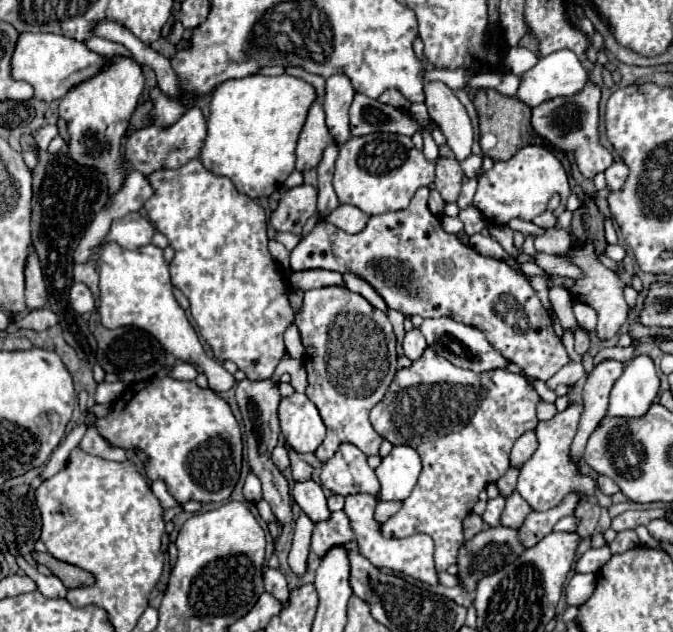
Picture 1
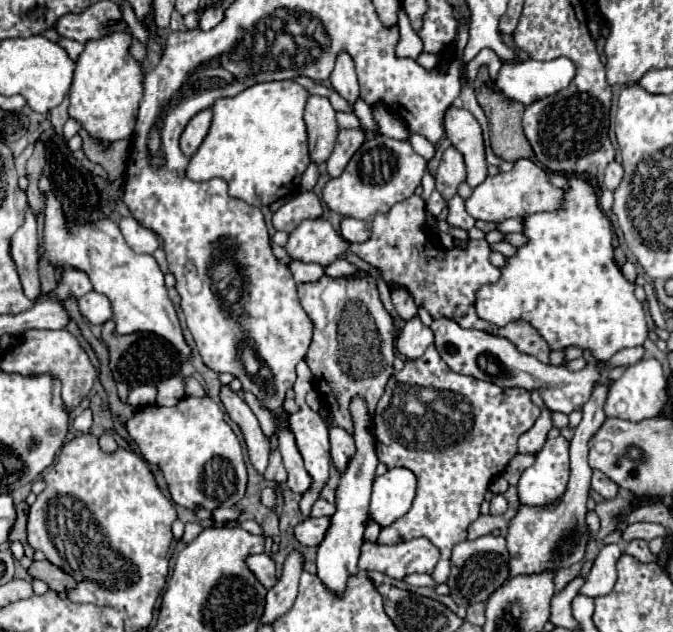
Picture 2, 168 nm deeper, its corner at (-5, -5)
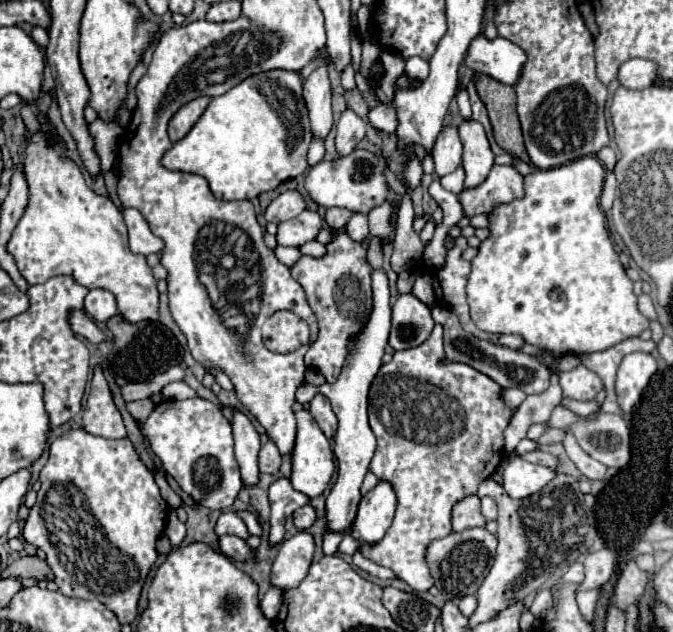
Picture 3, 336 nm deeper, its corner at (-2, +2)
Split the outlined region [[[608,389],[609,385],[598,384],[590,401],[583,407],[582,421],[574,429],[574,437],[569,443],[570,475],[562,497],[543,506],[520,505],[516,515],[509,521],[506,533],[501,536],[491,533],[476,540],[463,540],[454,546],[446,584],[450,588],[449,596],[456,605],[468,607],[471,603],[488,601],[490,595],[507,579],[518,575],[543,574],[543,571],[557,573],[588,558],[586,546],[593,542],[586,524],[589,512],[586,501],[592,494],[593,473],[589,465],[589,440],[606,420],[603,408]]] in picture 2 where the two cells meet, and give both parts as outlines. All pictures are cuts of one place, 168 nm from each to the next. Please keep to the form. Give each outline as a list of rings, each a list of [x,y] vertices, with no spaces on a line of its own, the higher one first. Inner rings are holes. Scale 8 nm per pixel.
[[[598,384],[590,401],[583,407],[582,421],[574,429],[574,437],[569,443],[570,475],[562,497],[543,506],[520,505],[516,515],[509,521],[508,529],[504,534],[510,554],[509,579],[518,575],[543,574],[543,571],[557,573],[588,558],[586,546],[593,542],[586,524],[586,515],[589,512],[586,501],[592,494],[593,473],[589,465],[589,440],[606,420],[603,408],[608,389],[609,385]]]
[[[492,533],[476,540],[463,540],[454,546],[450,556],[450,575],[446,584],[450,588],[452,600],[456,605],[468,607],[471,603],[488,601],[490,595],[509,579],[507,542],[504,534],[493,536]]]

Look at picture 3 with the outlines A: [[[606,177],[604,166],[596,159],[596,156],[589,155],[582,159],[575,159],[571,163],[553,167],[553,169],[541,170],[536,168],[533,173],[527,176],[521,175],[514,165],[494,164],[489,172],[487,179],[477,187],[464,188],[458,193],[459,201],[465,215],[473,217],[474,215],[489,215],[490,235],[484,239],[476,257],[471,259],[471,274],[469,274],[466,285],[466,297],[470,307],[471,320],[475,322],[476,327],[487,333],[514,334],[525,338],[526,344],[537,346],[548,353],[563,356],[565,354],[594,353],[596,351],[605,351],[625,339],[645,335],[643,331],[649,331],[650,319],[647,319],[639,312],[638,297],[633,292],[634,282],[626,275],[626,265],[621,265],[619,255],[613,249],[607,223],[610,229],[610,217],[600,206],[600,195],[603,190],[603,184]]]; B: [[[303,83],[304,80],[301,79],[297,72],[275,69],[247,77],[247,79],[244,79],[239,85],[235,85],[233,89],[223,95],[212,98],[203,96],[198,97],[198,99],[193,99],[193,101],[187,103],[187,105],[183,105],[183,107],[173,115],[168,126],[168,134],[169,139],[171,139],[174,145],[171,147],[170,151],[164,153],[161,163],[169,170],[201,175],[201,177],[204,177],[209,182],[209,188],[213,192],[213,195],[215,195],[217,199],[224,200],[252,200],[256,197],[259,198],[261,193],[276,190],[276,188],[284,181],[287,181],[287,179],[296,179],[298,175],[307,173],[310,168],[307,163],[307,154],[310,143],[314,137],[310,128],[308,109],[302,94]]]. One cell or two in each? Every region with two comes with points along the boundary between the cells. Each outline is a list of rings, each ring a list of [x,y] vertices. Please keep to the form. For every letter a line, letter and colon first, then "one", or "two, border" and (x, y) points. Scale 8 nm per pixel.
A: two, border (524, 176), (524, 194), (513, 201), (497, 205), (487, 213)
B: two, border (210, 98), (200, 117), (182, 138), (173, 143)

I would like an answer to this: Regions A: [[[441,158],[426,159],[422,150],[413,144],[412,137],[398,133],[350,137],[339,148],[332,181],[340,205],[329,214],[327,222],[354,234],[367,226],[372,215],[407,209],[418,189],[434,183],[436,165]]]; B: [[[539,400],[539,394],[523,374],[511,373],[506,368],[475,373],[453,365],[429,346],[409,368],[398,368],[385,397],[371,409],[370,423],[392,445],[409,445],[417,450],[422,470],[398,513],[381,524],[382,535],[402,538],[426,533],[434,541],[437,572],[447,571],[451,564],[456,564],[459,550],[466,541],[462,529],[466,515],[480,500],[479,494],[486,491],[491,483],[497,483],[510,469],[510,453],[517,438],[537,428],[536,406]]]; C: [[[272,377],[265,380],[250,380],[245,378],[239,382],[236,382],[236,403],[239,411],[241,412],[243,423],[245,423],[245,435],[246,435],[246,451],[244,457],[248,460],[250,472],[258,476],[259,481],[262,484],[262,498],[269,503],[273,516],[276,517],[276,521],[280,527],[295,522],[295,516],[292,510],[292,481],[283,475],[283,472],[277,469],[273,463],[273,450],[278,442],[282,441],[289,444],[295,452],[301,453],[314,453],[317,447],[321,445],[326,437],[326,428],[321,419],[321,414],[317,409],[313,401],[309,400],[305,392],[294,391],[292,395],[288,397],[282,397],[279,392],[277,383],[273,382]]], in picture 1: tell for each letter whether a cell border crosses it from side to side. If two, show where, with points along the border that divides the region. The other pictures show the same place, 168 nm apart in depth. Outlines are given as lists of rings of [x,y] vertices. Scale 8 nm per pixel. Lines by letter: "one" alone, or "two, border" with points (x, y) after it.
A: two, border (340, 204), (354, 204), (369, 216)
B: one
C: two, border (282, 397), (277, 406), (277, 420), (282, 439)

